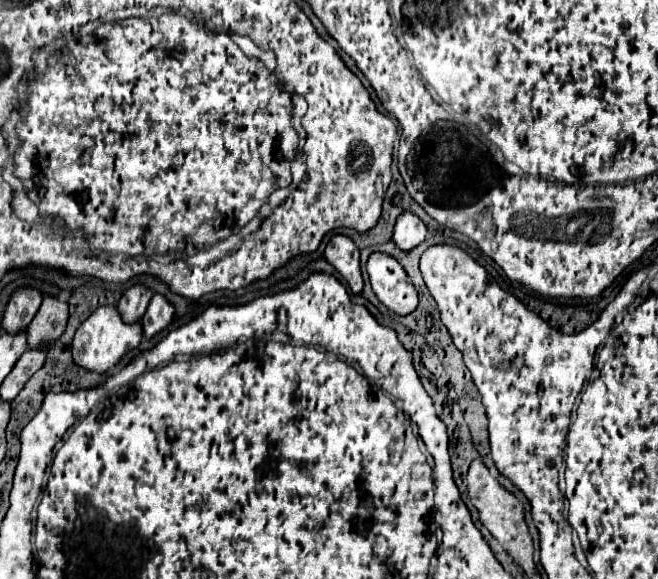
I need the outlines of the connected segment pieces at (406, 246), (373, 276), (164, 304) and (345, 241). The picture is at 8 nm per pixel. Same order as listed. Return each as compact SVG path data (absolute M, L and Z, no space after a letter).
M403 212L397 218L395 224L395 234L393 234L393 242L395 246L399 246L403 252L409 252L413 248L417 248L423 240L425 240L427 228L425 224L411 212Z
M371 254L367 262L367 272L375 296L393 314L407 316L417 308L419 300L411 284L411 278L405 274L401 264L397 264L391 256Z
M155 294L151 298L151 304L149 304L147 312L141 318L145 338L151 340L155 334L163 332L173 320L173 312L175 312L175 308L161 294Z
M343 234L333 236L325 248L325 260L345 278L353 294L361 294L363 278L359 268L359 250L351 238Z

